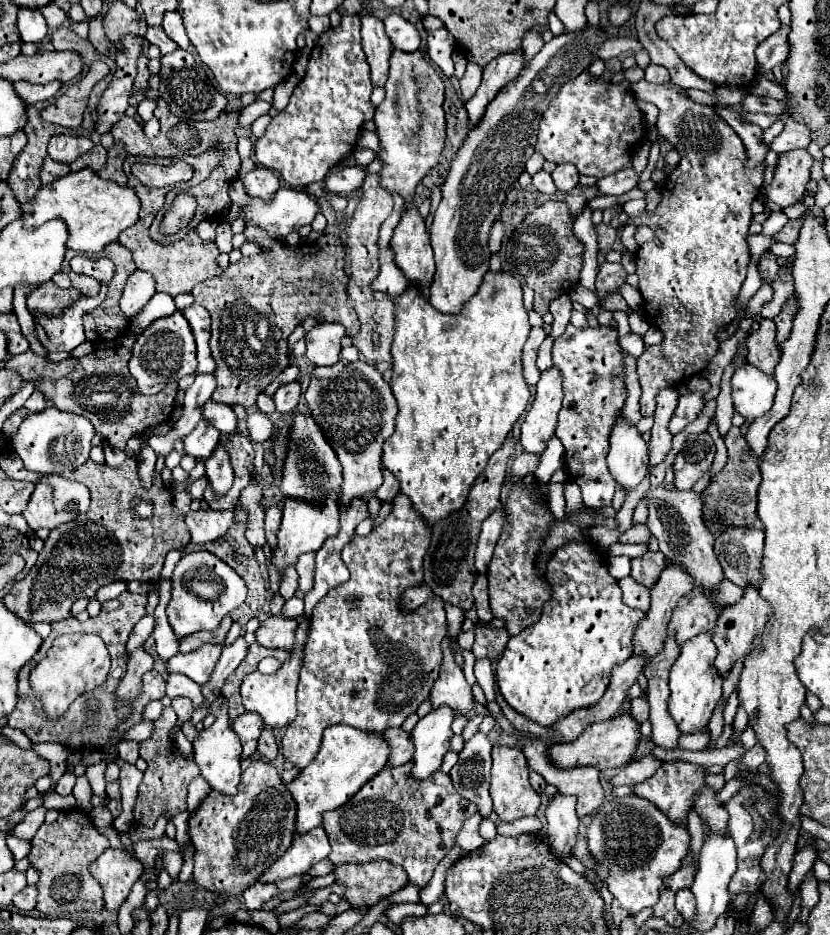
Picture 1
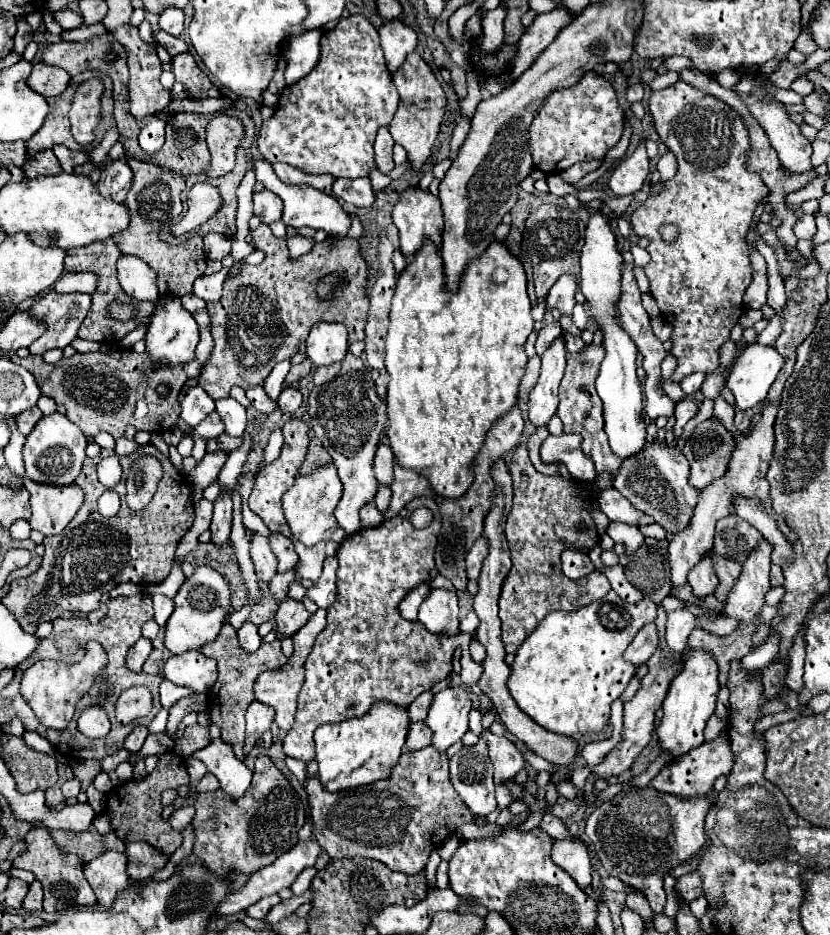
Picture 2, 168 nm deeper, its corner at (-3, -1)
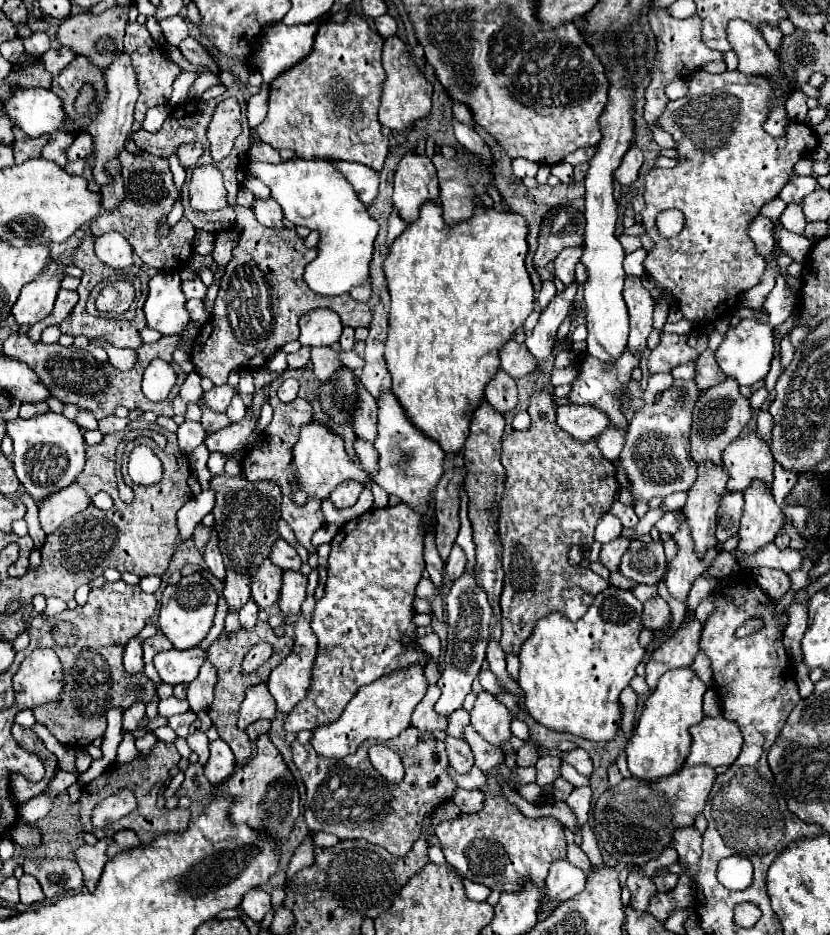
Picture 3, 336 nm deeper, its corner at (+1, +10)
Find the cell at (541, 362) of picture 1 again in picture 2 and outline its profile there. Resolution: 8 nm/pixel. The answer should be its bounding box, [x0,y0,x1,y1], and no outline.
[536,311,562,355]

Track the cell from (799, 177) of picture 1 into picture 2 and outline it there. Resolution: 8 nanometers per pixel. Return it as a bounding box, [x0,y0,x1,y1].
[744,89,812,175]

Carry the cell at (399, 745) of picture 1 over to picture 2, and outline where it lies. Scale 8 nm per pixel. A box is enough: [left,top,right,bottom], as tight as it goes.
[406,723,430,751]

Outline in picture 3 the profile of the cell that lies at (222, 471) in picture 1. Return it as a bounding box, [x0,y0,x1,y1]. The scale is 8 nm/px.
[204,532,226,582]

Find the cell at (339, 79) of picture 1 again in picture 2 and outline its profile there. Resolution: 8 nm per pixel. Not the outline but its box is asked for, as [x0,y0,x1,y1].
[258,15,398,177]

